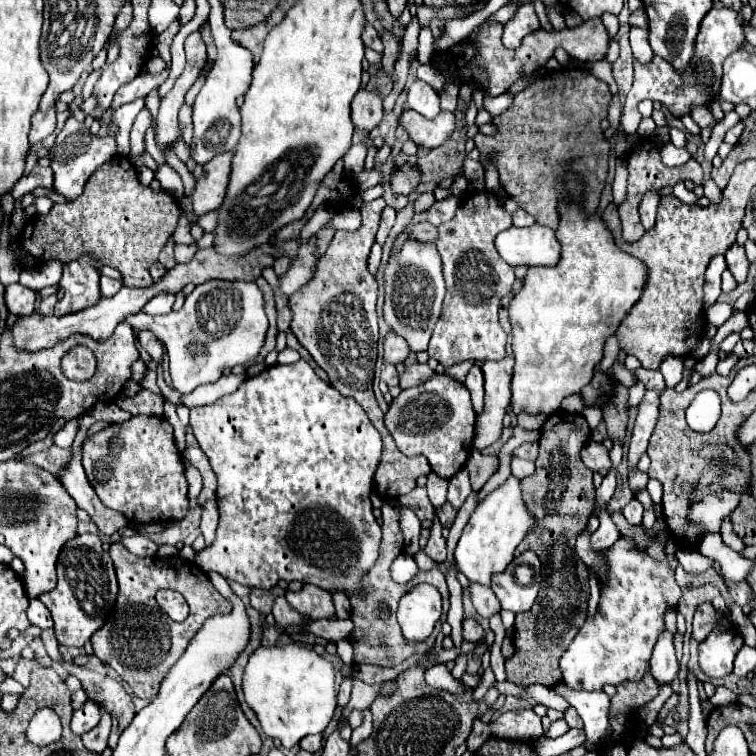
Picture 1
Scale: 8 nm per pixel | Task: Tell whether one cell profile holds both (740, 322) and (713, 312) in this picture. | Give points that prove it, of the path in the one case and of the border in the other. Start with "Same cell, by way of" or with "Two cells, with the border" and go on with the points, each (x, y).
Two cells, with the border (718, 328), (732, 316), (735, 310)

